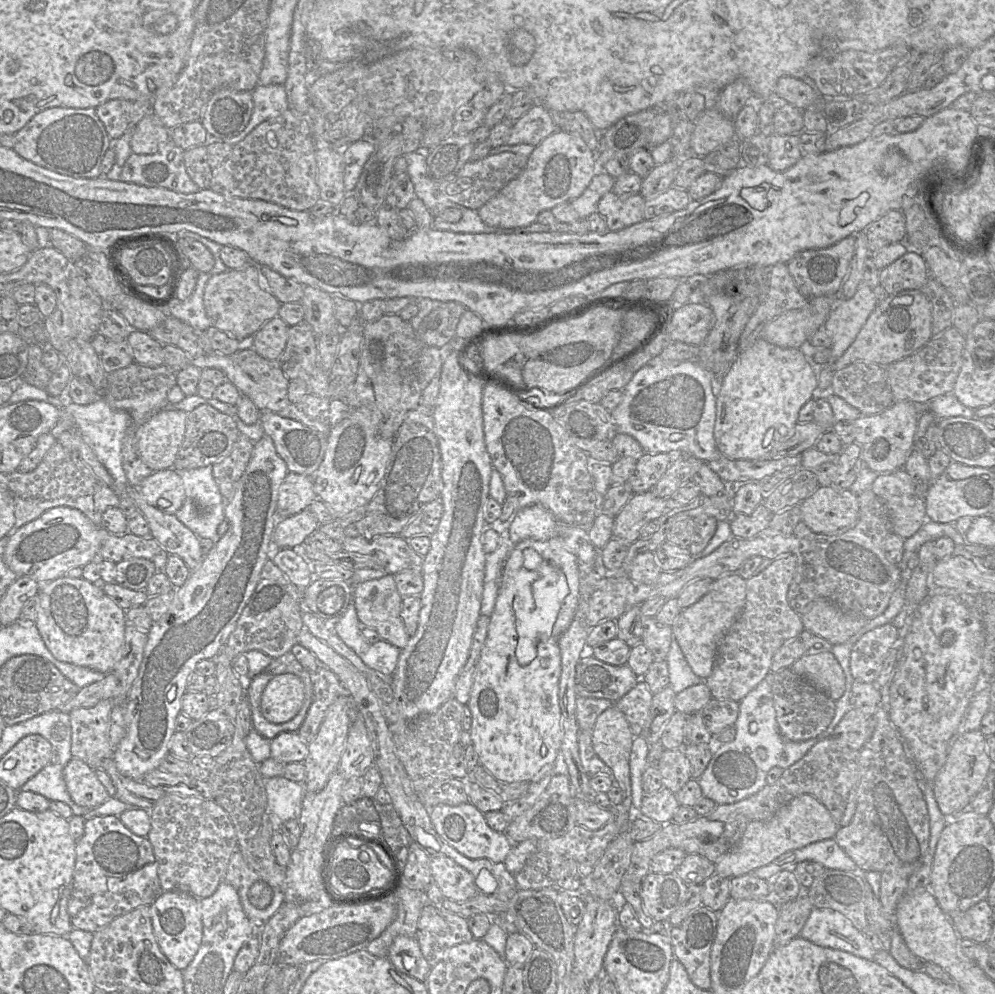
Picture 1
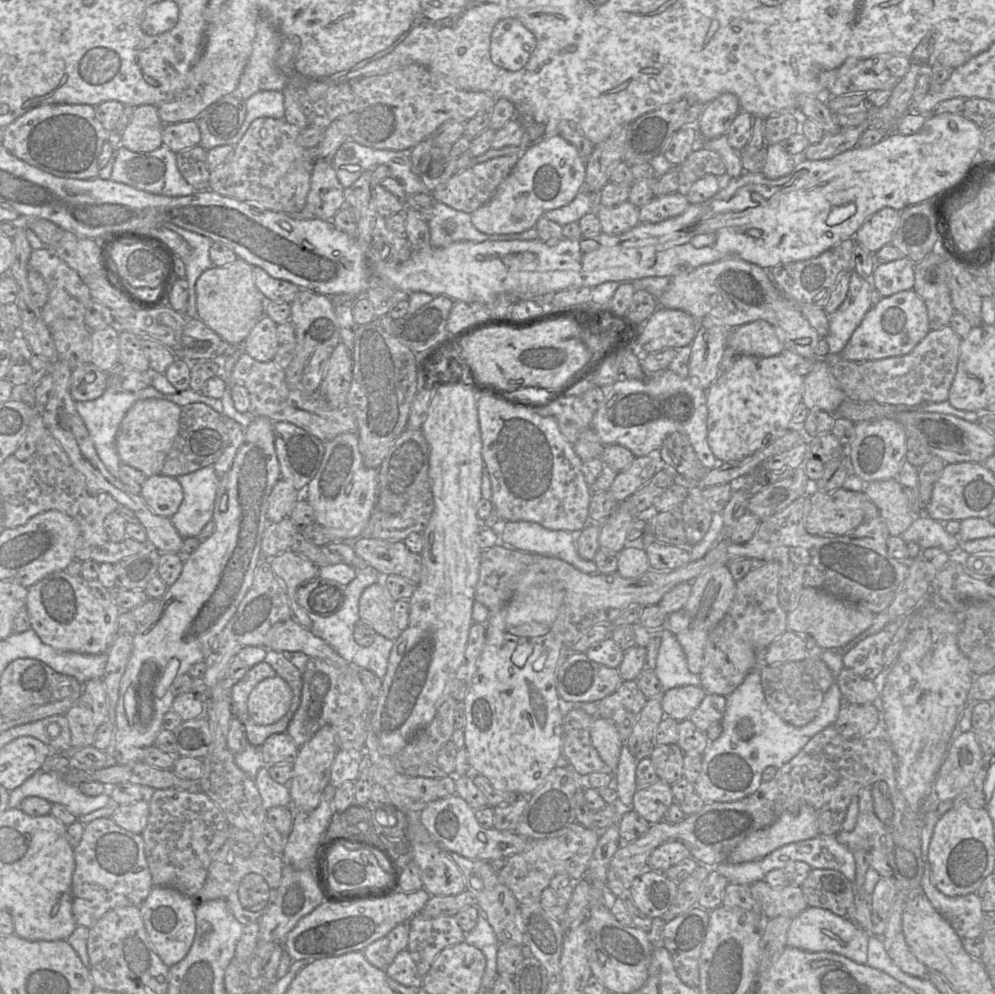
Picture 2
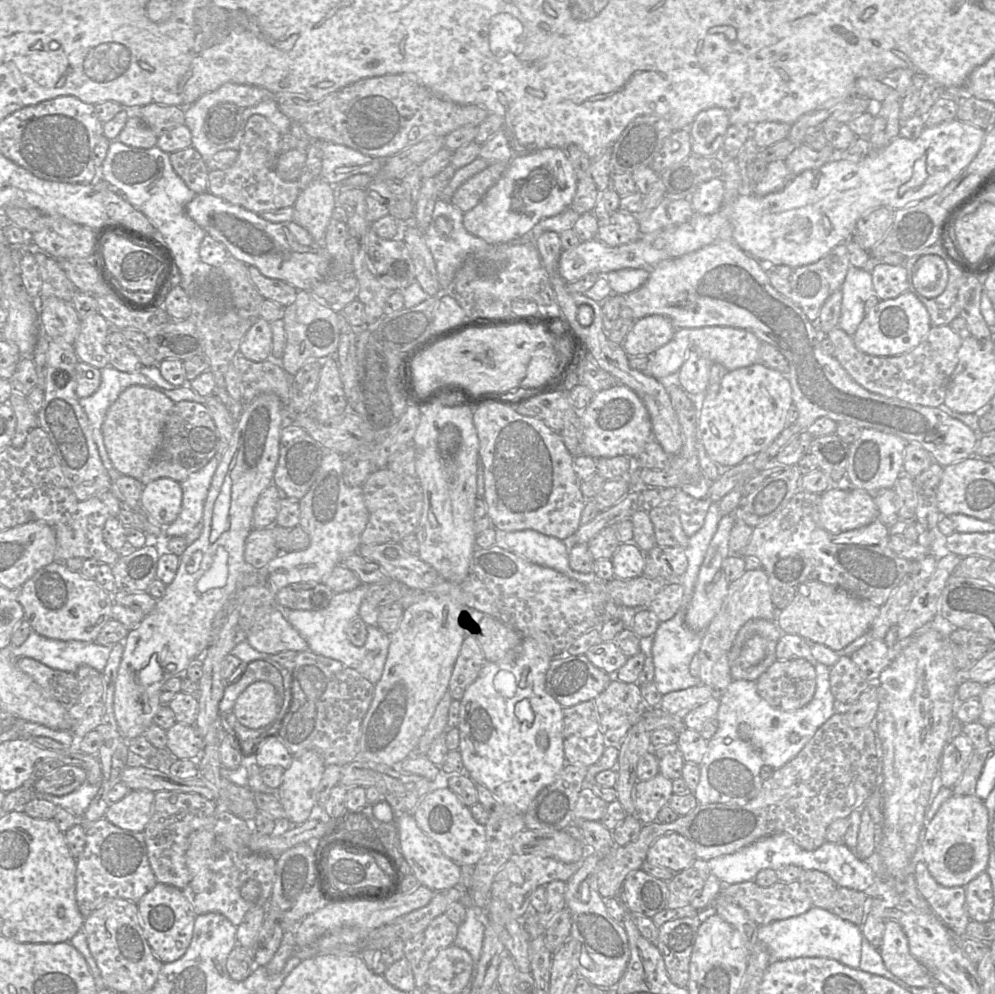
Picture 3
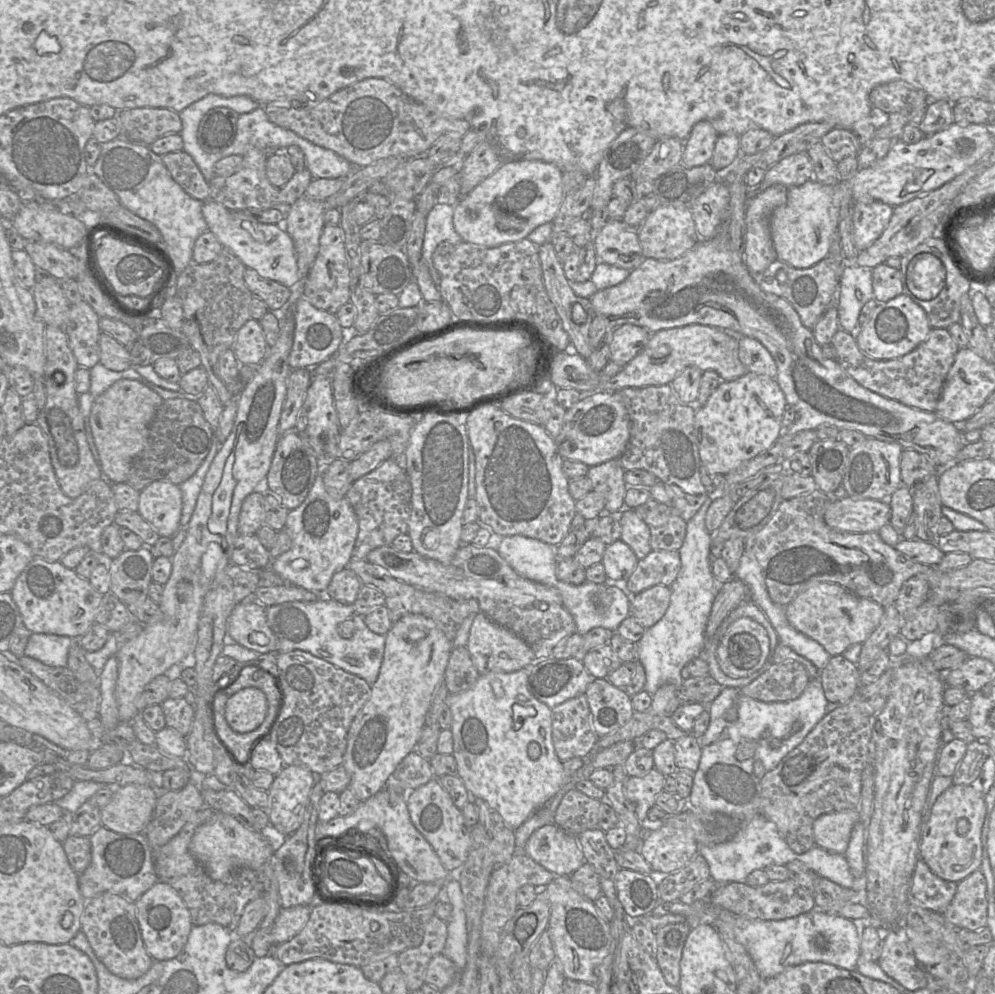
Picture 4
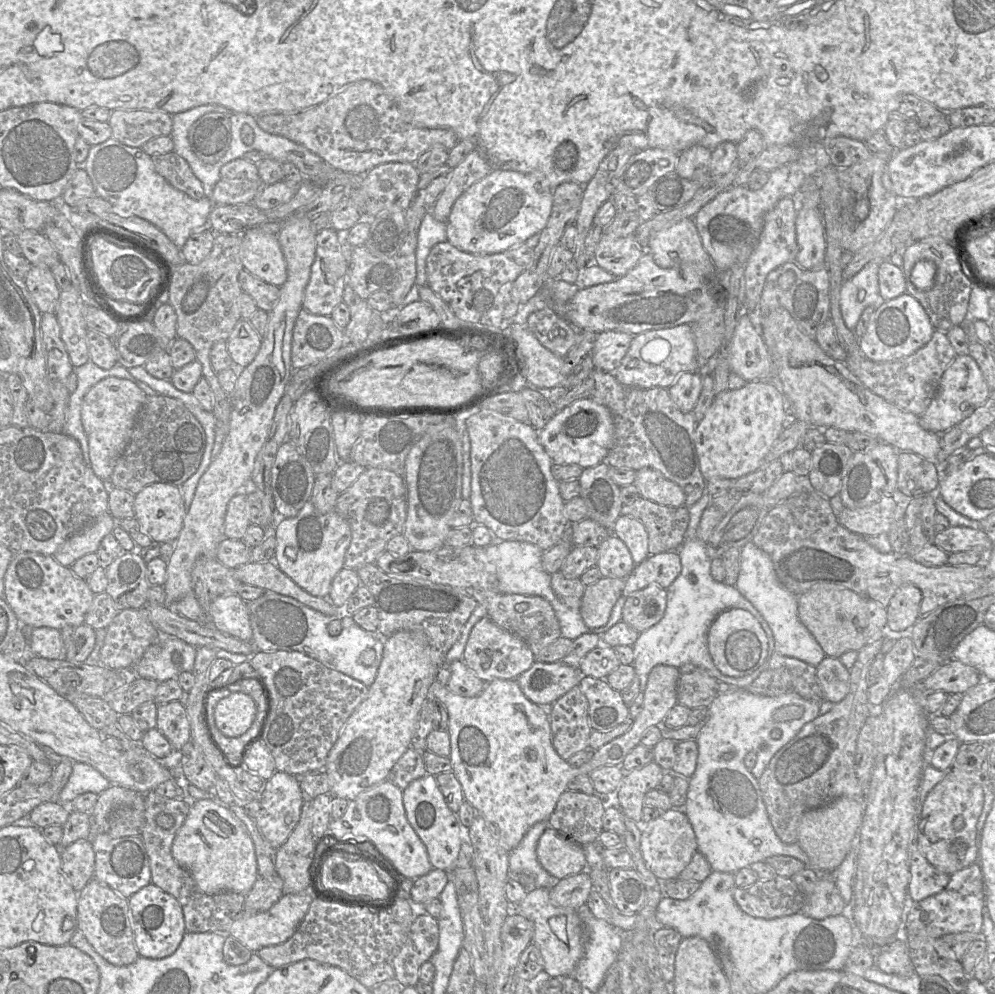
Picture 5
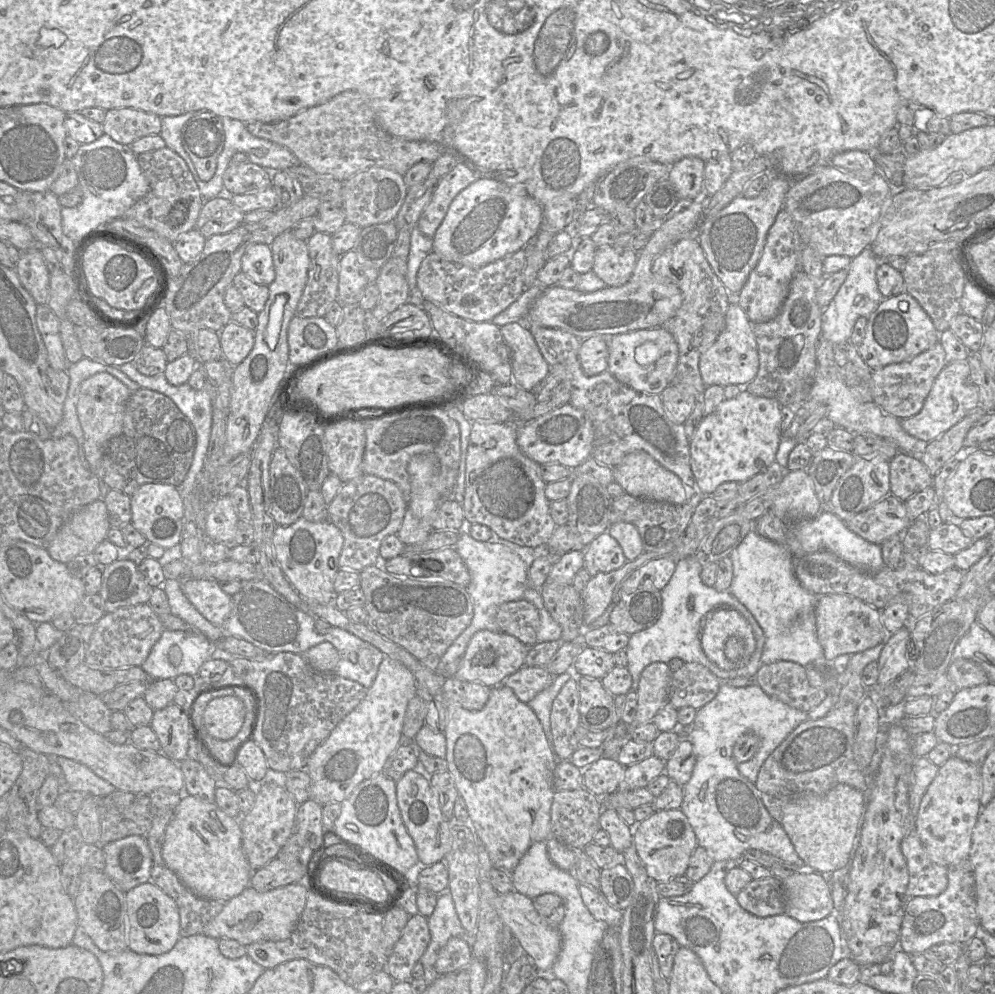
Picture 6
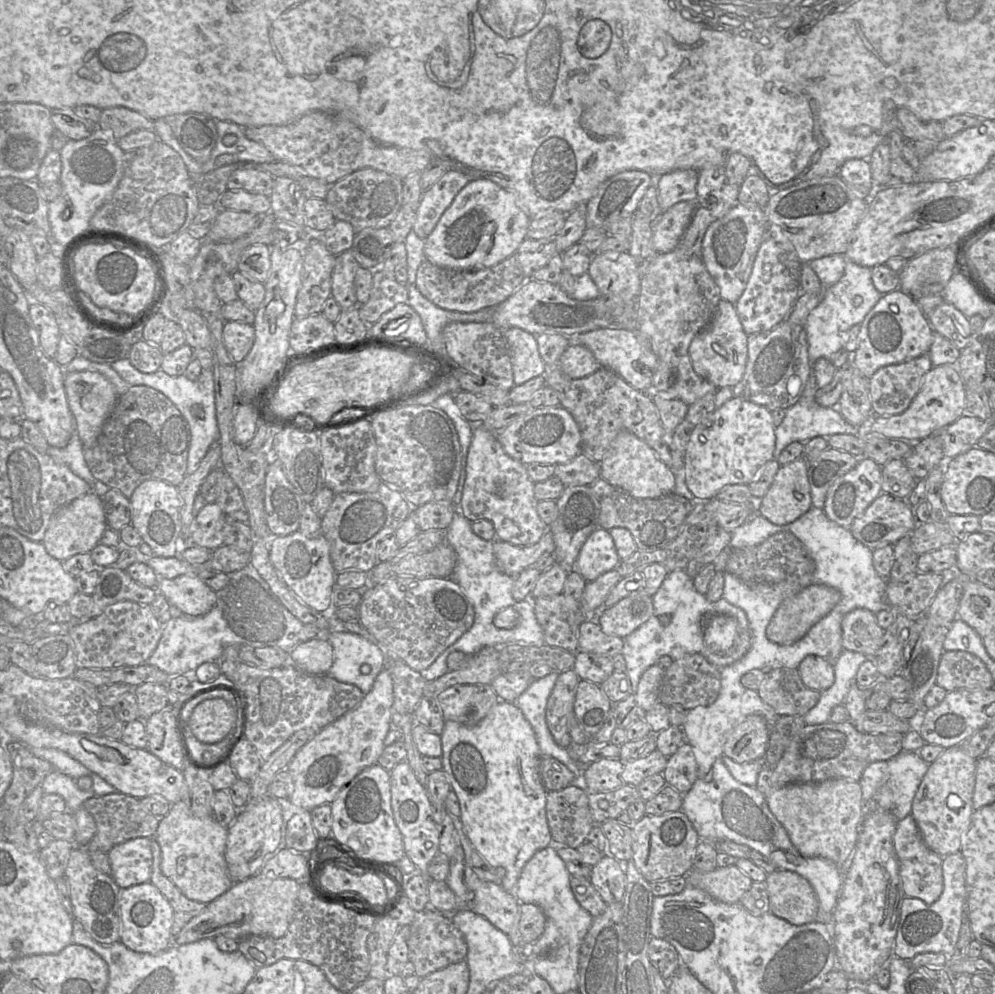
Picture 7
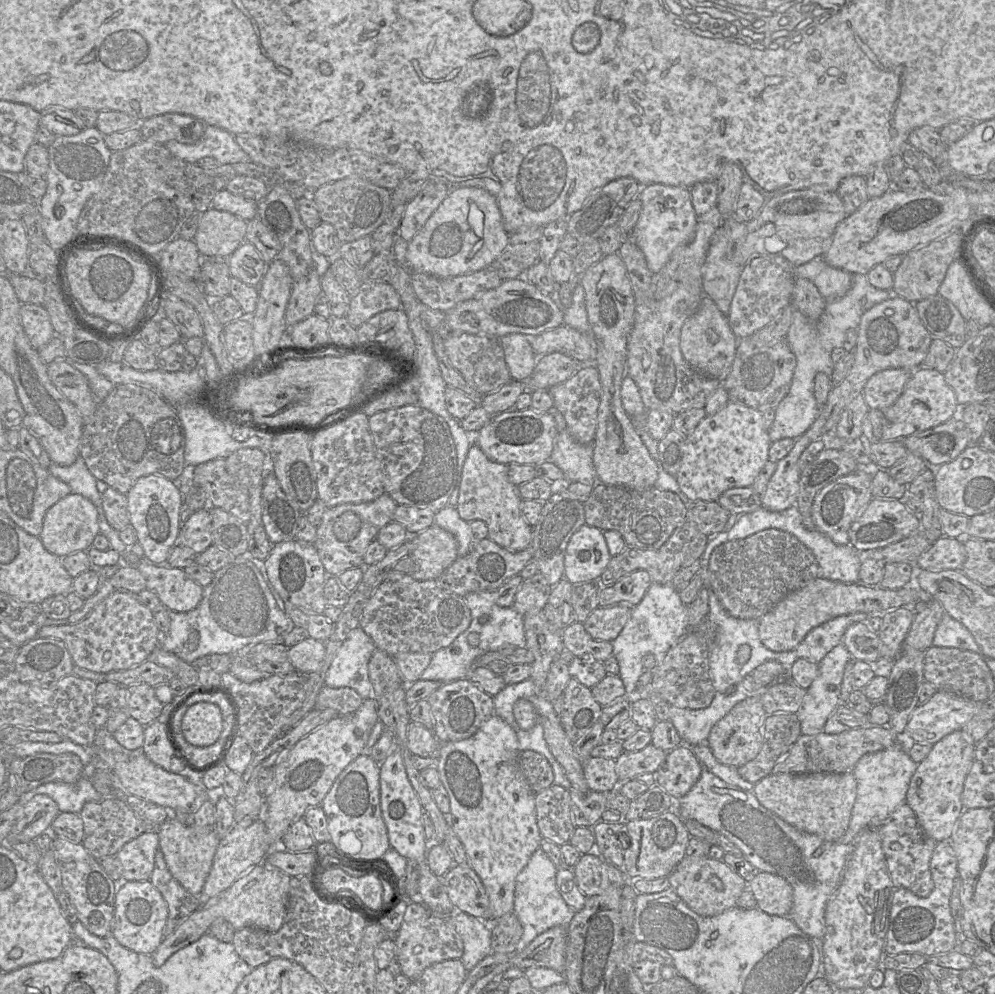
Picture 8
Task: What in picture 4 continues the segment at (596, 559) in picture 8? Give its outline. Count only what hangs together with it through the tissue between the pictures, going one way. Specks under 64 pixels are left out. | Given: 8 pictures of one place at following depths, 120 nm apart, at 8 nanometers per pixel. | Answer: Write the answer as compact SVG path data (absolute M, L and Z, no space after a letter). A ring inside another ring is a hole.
M617 540L606 546L601 563L609 579L627 581L638 561L632 549L622 540Z

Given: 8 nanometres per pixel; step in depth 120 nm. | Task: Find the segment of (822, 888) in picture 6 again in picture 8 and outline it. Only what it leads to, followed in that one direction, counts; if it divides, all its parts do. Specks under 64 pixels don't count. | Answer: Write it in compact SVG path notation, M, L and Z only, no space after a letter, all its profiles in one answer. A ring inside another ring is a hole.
M757 872L747 887L761 911L782 917L789 915L793 905L793 889L785 879L768 872Z

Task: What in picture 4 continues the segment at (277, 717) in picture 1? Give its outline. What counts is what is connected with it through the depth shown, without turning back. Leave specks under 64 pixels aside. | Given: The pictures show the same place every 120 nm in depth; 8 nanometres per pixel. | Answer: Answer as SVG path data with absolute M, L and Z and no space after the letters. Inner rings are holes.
M256 687L239 690L229 697L225 705L226 720L239 733L249 733L257 729L264 721L267 711L267 698Z

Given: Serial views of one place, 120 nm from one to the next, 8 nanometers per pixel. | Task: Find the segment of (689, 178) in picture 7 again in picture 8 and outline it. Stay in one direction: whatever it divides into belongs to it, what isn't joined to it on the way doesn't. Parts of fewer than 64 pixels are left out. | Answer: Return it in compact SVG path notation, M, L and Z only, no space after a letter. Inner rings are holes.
M660 183L642 185L639 198L642 210L630 236L643 252L650 271L656 274L669 262L677 247L694 240L698 215L692 203L690 187Z

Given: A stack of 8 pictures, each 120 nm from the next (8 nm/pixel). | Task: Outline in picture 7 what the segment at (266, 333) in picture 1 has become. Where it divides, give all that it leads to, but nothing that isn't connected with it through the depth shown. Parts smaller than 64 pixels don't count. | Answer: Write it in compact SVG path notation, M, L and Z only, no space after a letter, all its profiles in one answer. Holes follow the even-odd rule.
M225 321L222 338L231 359L239 363L247 356L254 344L255 330L251 324Z

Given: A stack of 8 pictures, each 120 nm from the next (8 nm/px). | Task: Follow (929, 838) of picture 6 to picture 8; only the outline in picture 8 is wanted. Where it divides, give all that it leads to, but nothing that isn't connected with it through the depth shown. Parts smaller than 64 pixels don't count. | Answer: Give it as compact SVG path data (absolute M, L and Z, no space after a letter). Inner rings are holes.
M963 729L953 731L932 746L926 758L918 763L916 771L910 780L906 803L914 811L924 832L936 842L950 840L953 828L964 811L961 796L964 781L972 763L975 761L976 744Z

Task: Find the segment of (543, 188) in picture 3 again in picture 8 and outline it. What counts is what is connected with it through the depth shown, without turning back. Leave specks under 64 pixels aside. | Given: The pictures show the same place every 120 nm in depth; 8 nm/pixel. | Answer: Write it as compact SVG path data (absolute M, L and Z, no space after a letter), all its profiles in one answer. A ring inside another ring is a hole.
M454 187L447 195L447 197L441 202L439 207L434 211L430 218L426 221L423 228L409 241L408 249L406 253L406 260L408 264L408 270L410 273L420 272L427 273L437 277L454 277L472 273L483 269L491 264L508 246L510 234L505 230L502 215L494 195L487 190L480 187Z

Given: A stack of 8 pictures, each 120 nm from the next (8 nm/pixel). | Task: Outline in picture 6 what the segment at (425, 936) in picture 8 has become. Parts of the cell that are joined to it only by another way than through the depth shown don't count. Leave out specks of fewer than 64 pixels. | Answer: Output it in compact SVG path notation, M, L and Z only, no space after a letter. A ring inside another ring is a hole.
M453 937L439 950L434 968L438 975L444 975L467 968L471 960L470 940L466 937Z

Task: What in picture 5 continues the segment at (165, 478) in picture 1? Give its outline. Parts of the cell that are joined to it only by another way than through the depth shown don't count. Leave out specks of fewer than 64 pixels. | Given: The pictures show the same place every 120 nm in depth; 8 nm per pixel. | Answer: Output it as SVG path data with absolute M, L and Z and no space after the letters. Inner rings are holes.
M153 483L135 495L135 518L142 531L155 542L177 539L185 514L179 486Z

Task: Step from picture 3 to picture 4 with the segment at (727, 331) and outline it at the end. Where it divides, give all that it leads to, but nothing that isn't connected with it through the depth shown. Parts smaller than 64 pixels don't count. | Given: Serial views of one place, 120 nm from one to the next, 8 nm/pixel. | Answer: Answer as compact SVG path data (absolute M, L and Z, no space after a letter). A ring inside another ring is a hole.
M690 324L654 332L647 345L619 373L611 377L611 383L621 388L640 388L671 384L686 367L695 366L702 372L715 371L722 381L734 381L748 371L738 355L739 336L719 328Z

